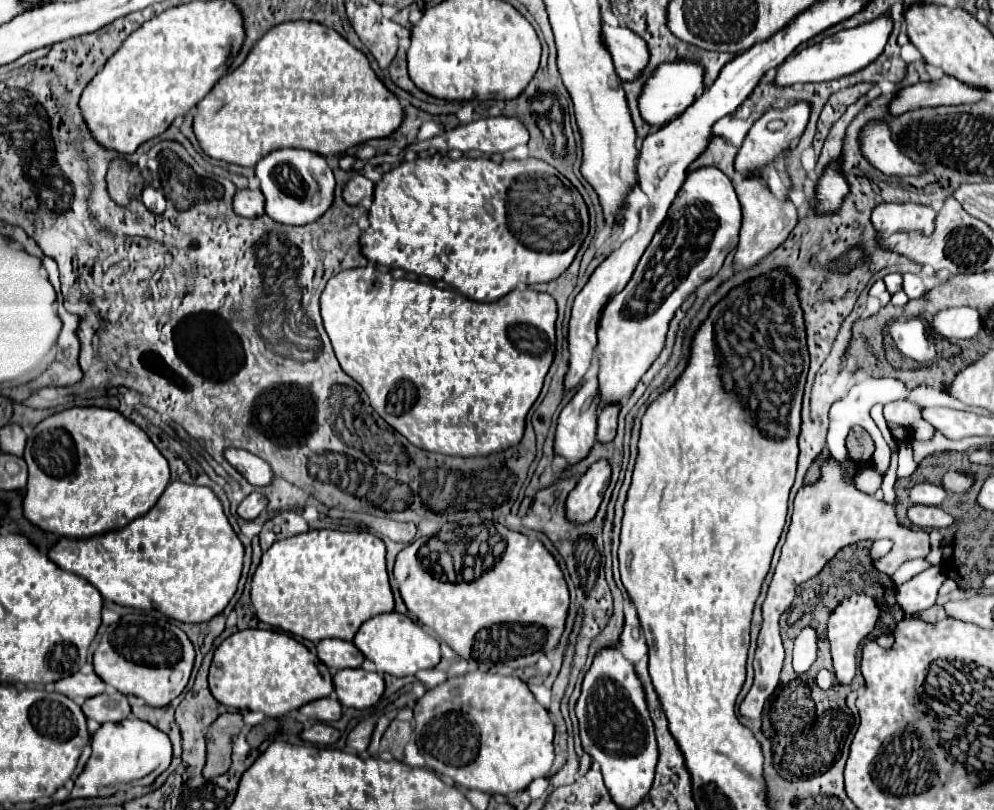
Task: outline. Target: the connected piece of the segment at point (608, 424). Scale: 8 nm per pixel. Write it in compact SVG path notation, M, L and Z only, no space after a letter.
M608 406L608 410L600 410L598 414L598 442L608 444L616 436L616 426L618 426L618 406Z

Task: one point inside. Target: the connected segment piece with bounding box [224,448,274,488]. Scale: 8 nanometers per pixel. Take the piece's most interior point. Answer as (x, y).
(257, 471)

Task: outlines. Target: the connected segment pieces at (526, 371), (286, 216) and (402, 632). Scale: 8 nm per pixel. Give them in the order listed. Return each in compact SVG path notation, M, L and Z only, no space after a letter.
M373 263L366 267L352 268L352 270L342 270L334 278L328 280L322 298L320 298L320 308L322 308L322 320L324 328L332 340L336 358L342 366L342 370L352 376L368 394L372 408L396 430L400 432L410 444L428 450L428 452L440 452L448 456L488 456L492 452L506 450L510 446L516 446L522 436L524 436L524 422L530 406L536 402L544 376L548 374L548 368L554 358L554 346L556 346L556 336L554 336L554 324L556 324L556 302L550 294L538 292L530 286L519 286L512 290L510 294L502 296L496 302L474 302L466 298L456 288L448 285L447 289L436 288L432 284L412 280L408 278L394 278L392 274L382 274L376 270Z
M280 148L264 156L256 164L256 178L260 180L264 194L264 210L266 214L282 224L308 224L320 218L324 210L332 204L334 194L334 174L326 160L310 150L298 148Z
M388 612L378 614L364 622L354 636L354 644L364 654L366 660L374 660L378 674L392 674L392 676L412 676L418 670L434 668L440 662L440 646L438 642L428 636L414 620L404 614Z

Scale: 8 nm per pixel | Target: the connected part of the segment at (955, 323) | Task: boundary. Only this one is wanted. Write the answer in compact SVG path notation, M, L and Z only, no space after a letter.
M946 308L934 316L932 332L946 338L970 339L978 332L978 320L974 308Z

